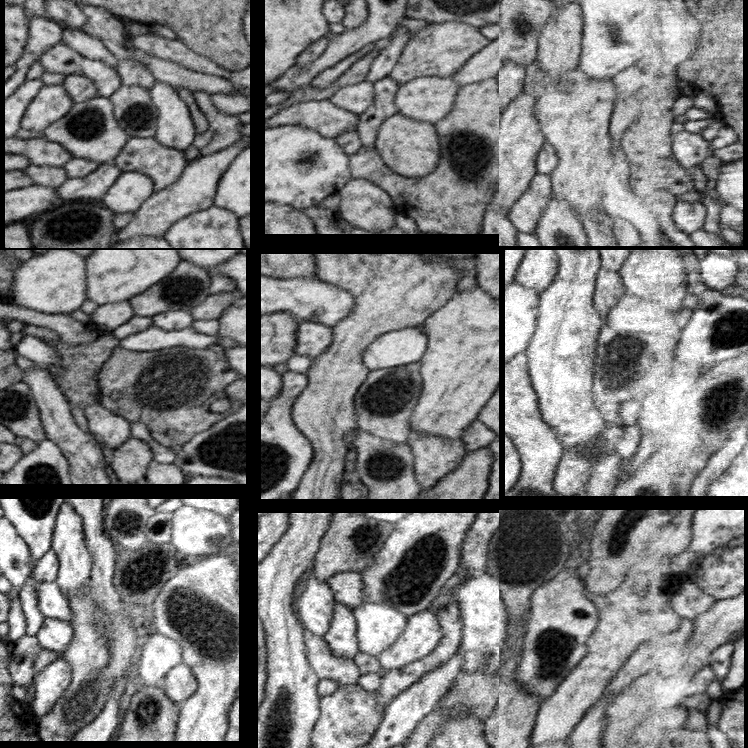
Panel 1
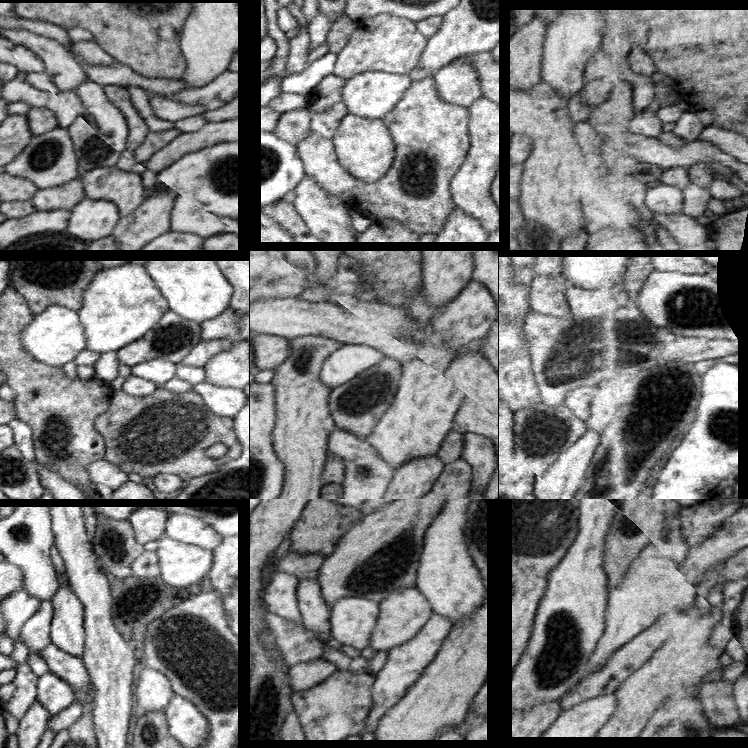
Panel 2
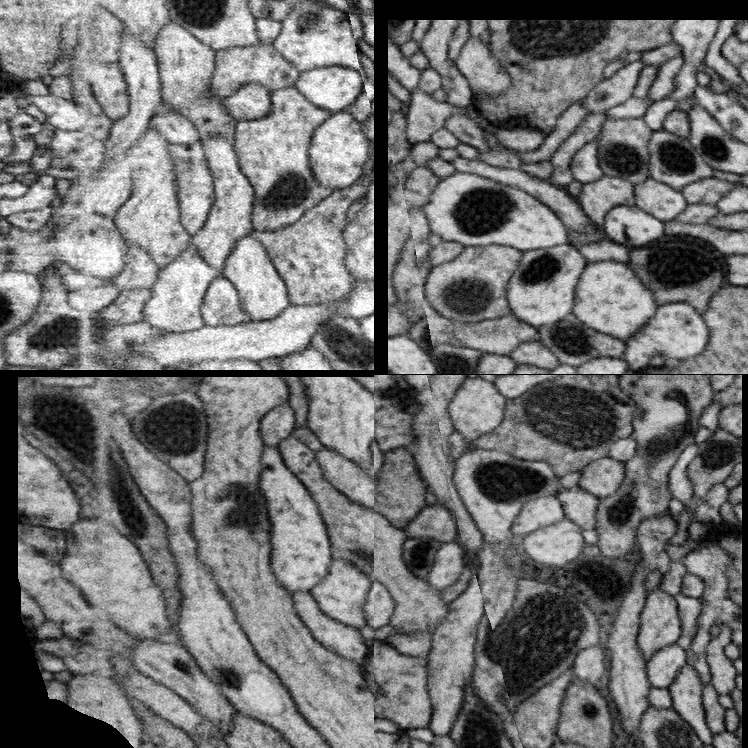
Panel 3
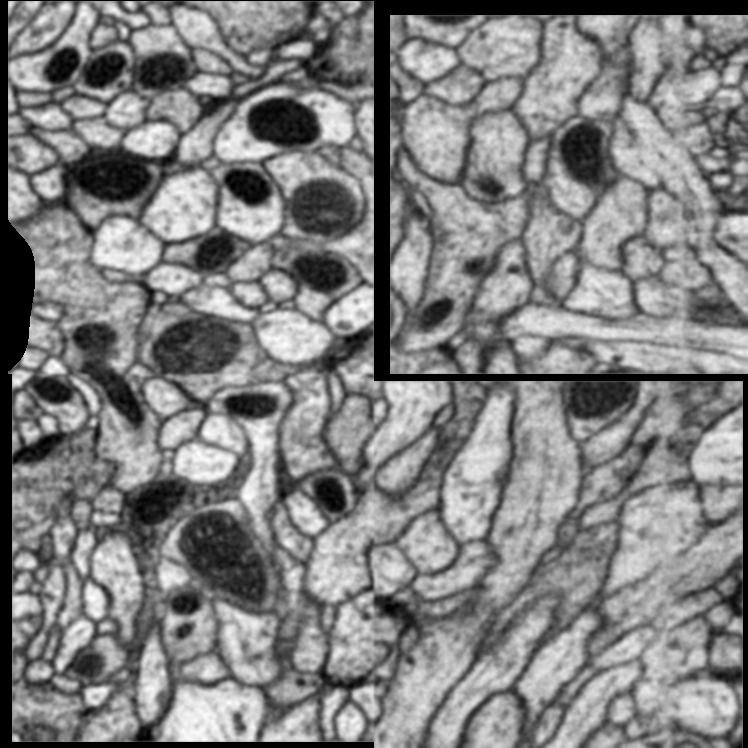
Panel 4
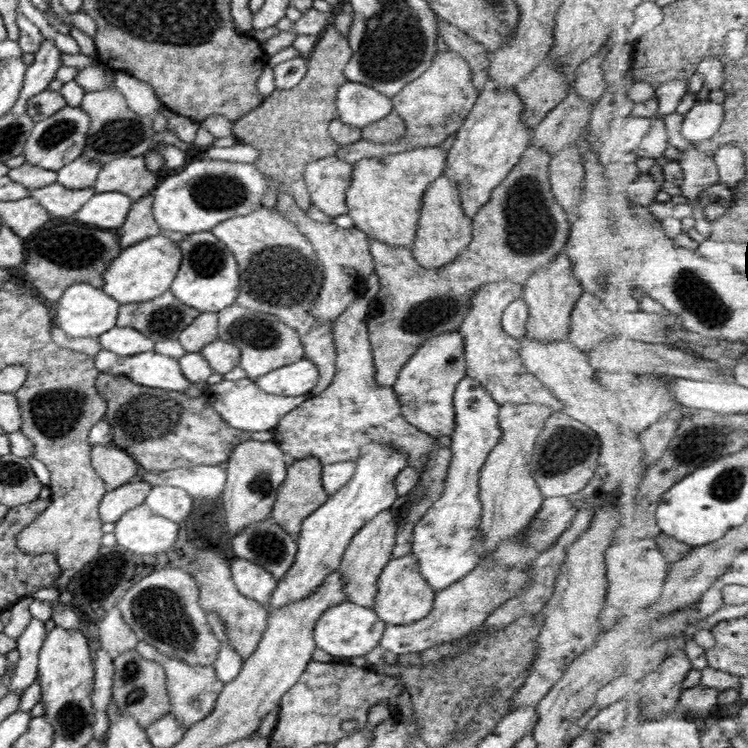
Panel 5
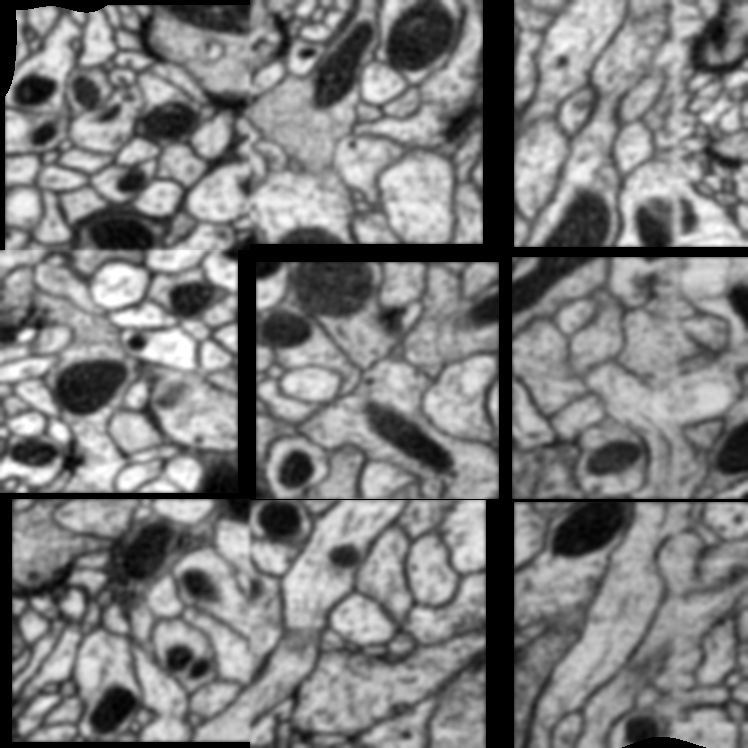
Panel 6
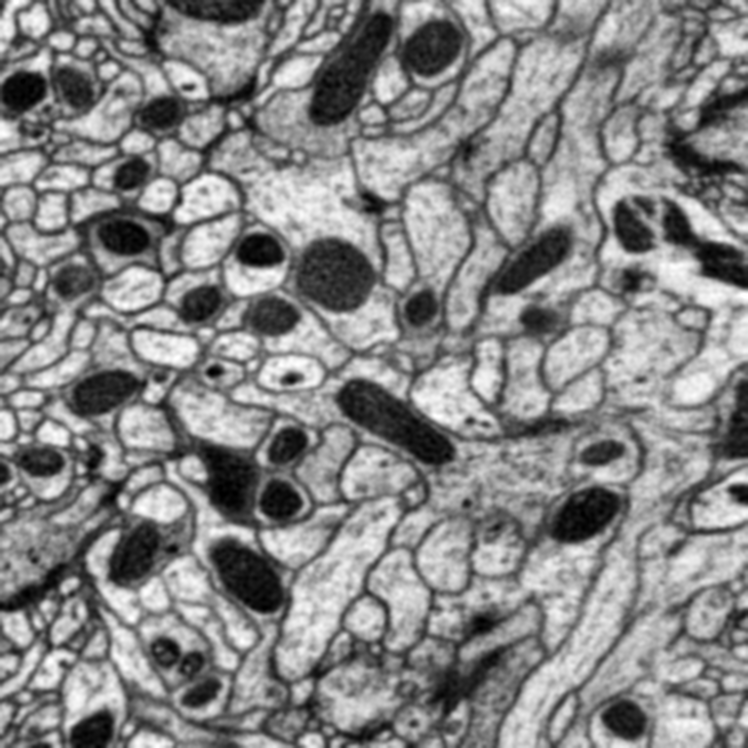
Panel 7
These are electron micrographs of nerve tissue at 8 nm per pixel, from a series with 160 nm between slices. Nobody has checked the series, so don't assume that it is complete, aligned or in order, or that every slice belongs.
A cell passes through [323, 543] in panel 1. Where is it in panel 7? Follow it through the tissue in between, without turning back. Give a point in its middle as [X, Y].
[319, 472]

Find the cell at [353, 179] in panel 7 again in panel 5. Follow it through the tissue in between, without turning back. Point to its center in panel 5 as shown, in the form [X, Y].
[280, 274]

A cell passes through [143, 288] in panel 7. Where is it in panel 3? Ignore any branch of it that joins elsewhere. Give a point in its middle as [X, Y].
[677, 332]

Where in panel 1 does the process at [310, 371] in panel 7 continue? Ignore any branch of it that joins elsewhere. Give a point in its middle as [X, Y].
[400, 348]

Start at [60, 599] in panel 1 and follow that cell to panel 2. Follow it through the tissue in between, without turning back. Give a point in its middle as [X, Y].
[71, 669]

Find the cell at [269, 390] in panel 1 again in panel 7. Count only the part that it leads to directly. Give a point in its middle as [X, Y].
[184, 351]

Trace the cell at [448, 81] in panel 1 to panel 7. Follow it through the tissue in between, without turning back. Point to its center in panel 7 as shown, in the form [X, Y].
[390, 82]

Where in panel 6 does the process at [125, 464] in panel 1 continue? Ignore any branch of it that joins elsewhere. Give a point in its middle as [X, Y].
[133, 431]

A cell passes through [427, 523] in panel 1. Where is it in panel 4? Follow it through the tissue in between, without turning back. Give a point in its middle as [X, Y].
[338, 568]

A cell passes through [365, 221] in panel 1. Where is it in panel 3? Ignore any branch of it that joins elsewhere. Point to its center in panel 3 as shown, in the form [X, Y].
[363, 236]

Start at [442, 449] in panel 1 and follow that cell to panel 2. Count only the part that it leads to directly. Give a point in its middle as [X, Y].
[412, 481]

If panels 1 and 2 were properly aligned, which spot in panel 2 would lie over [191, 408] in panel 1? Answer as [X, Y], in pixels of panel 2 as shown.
[183, 456]

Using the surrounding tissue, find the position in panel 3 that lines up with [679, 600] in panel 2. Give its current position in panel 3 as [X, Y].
[94, 604]

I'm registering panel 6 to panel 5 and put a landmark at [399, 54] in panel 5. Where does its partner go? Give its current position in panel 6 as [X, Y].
[427, 38]

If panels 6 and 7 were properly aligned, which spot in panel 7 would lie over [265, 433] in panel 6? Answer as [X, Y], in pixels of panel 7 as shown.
[257, 421]

